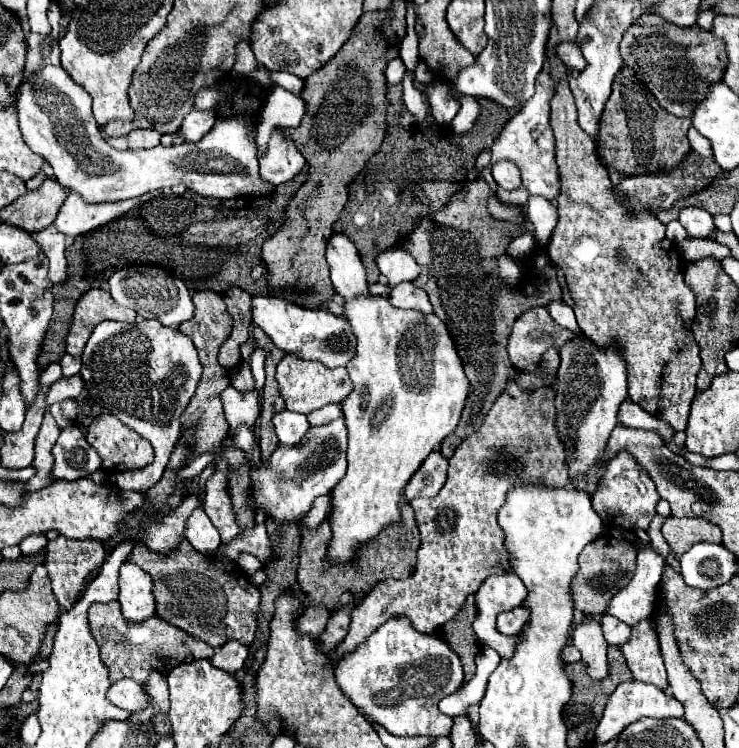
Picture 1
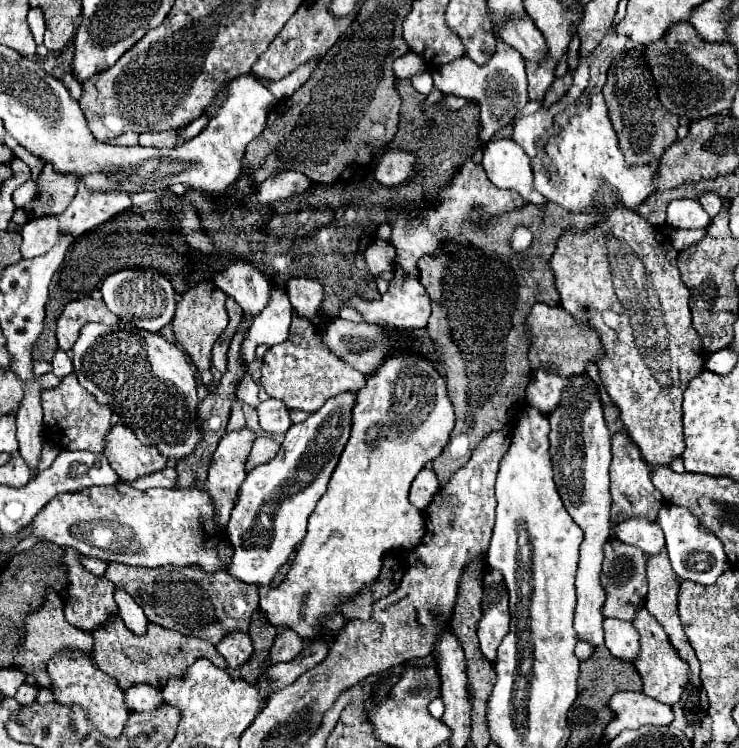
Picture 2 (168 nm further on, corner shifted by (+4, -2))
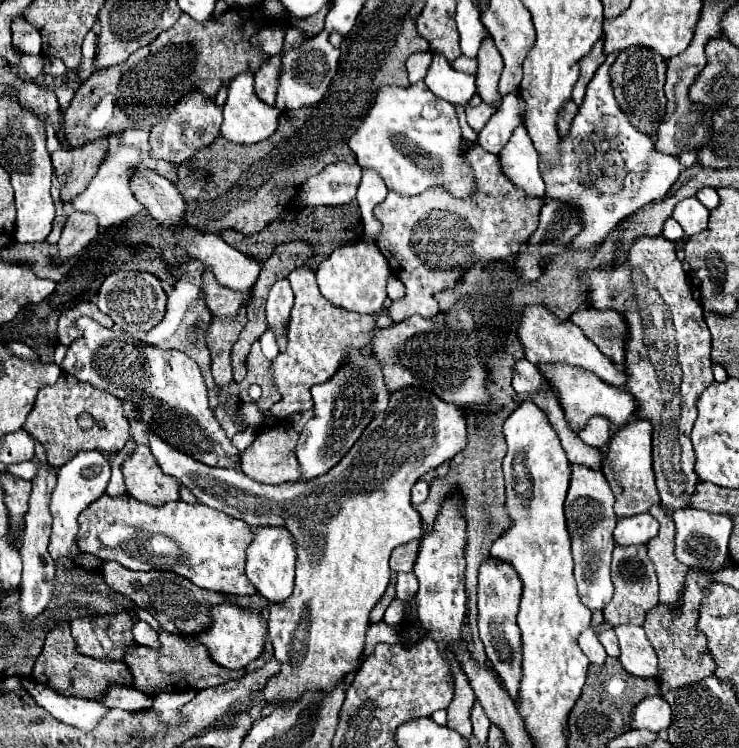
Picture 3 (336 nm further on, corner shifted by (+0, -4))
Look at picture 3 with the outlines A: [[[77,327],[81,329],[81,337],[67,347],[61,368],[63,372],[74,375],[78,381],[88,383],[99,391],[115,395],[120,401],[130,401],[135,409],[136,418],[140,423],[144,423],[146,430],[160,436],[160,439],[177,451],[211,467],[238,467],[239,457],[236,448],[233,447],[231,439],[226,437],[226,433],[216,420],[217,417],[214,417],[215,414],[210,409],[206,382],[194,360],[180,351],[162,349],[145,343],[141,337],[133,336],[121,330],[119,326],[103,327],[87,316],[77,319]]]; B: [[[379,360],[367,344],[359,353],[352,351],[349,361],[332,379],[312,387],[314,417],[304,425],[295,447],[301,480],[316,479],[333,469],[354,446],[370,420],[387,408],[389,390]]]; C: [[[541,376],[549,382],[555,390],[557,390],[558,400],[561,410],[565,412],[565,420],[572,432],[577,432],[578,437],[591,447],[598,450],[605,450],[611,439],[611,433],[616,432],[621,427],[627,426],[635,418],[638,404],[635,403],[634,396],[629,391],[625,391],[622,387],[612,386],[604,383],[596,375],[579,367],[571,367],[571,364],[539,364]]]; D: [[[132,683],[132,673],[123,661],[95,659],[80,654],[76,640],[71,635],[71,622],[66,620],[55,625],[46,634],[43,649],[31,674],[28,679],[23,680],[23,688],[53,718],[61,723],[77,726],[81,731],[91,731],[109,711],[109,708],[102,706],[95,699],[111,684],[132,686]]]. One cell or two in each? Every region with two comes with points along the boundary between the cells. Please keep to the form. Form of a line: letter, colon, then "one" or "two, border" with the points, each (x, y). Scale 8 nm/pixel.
A: one
B: one
C: two, border (577, 432), (595, 414), (601, 414), (609, 421), (612, 432)
D: two, border (28, 679), (30, 678), (35, 682), (49, 686), (60, 694), (77, 695), (94, 700)

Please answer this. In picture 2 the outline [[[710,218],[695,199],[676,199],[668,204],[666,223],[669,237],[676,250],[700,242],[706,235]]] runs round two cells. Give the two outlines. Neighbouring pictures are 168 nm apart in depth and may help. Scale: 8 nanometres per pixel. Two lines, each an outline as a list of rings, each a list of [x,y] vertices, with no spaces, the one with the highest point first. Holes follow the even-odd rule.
[[[676,199],[668,204],[668,229],[698,230],[708,227],[710,218],[695,199]]]
[[[705,228],[698,230],[670,229],[668,234],[676,250],[682,251],[685,247],[700,242],[706,235],[706,231]]]

